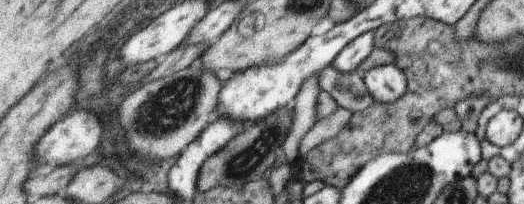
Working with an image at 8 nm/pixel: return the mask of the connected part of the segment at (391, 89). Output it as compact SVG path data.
M397 64L370 69L364 80L371 95L380 104L397 102L406 93L406 75Z

